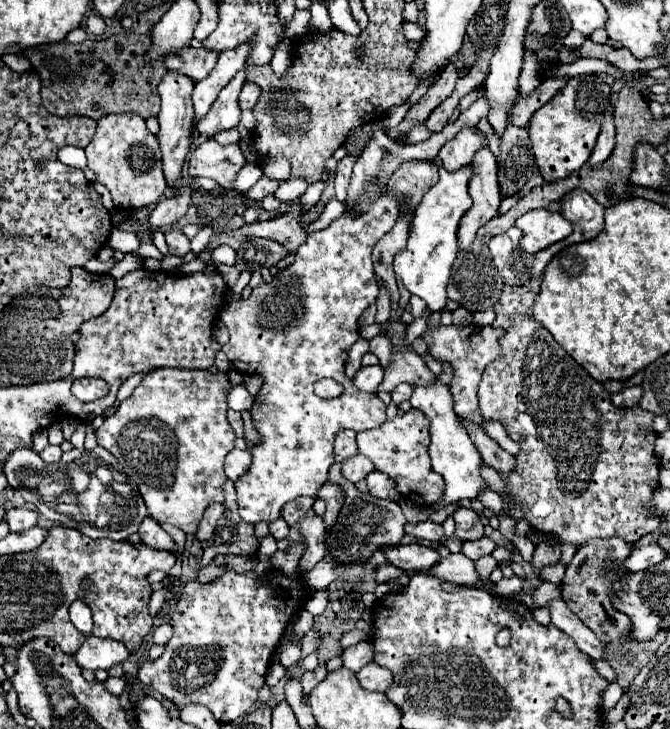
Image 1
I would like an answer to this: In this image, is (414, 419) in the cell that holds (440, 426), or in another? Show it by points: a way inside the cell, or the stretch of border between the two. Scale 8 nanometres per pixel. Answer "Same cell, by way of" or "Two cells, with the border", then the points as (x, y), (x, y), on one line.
Two cells, with the border (411, 408), (423, 412), (429, 418), (429, 422), (431, 422), (431, 426), (429, 426), (431, 442), (428, 445), (428, 453), (432, 465)

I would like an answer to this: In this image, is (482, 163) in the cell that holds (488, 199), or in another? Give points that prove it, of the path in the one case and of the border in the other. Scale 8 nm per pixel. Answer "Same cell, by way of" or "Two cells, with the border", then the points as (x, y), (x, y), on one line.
Same cell, by way of (485, 181)

